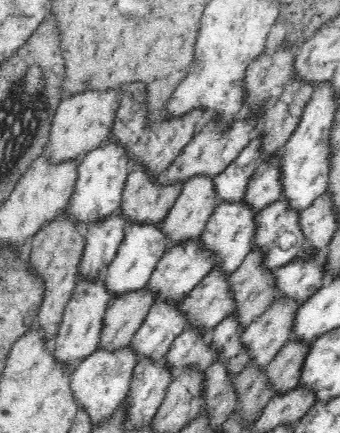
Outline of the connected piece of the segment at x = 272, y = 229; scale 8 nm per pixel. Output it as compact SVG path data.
M282 195L278 201L272 201L258 213L254 247L262 247L266 253L266 267L272 271L306 251L306 237L300 219L300 211L290 205L286 195Z

